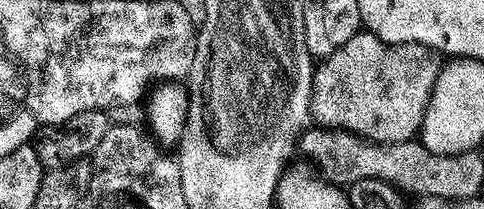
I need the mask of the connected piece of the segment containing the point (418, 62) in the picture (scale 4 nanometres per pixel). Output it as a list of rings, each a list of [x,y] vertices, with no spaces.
[[[363,29],[352,37],[352,41],[344,41],[344,45],[340,45],[340,49],[336,49],[317,64],[310,93],[310,119],[319,127],[351,131],[352,134],[371,139],[374,143],[399,143],[415,138],[422,130],[422,117],[430,100],[430,90],[434,87],[434,82],[438,76],[440,63],[439,60],[434,59],[437,59],[435,52],[431,51],[429,47],[419,43],[385,43],[380,37],[376,37],[370,31]]]

